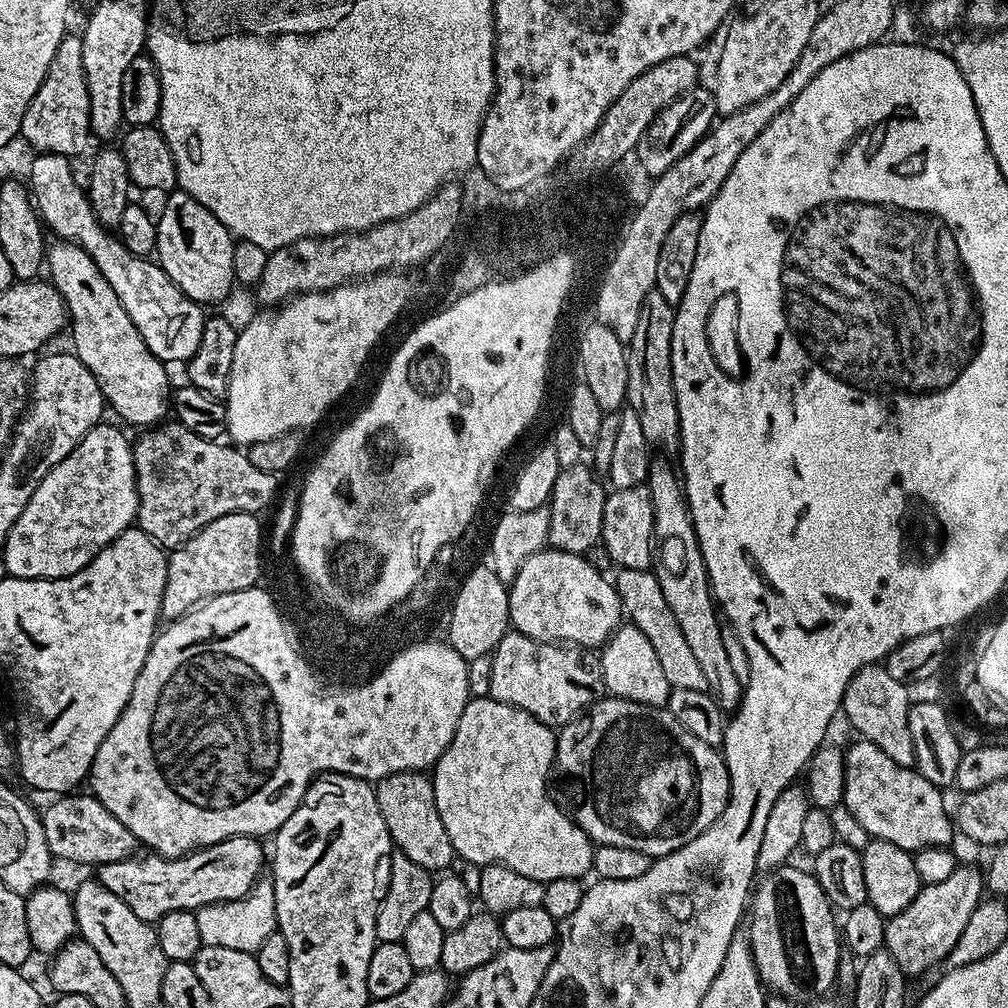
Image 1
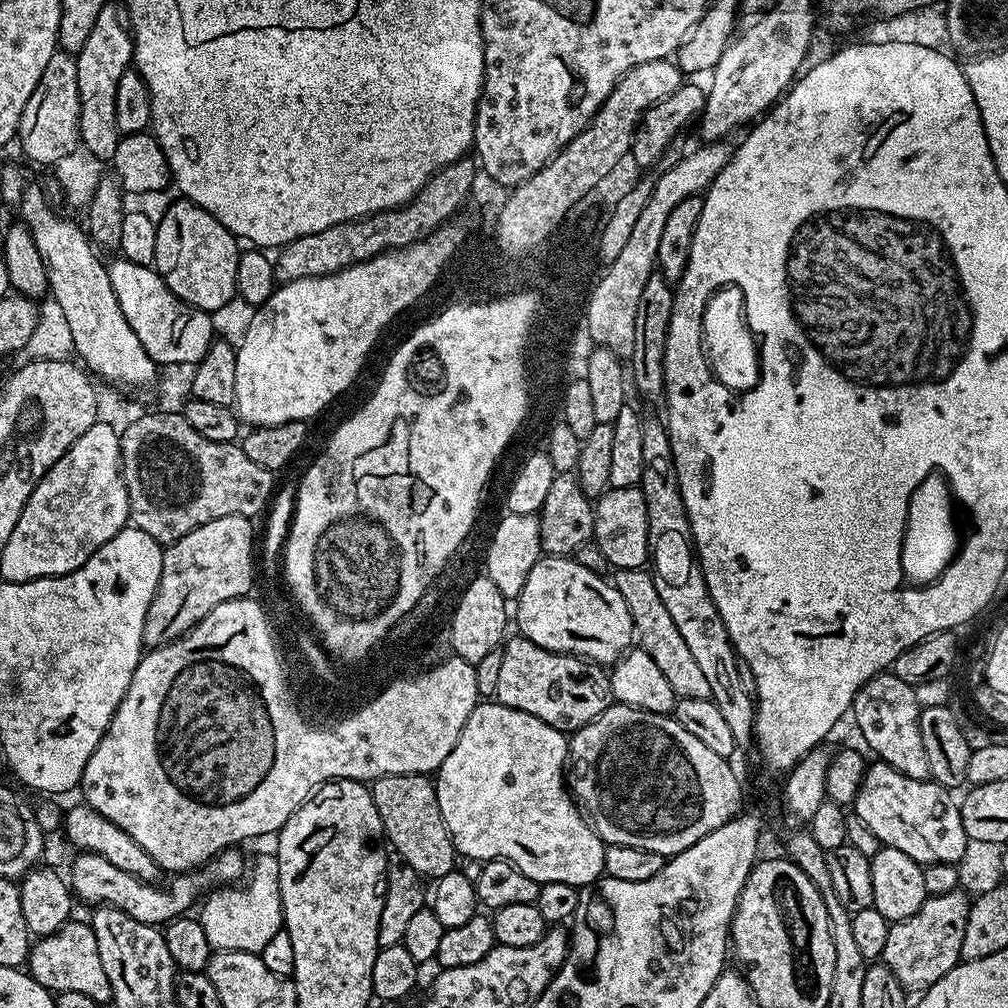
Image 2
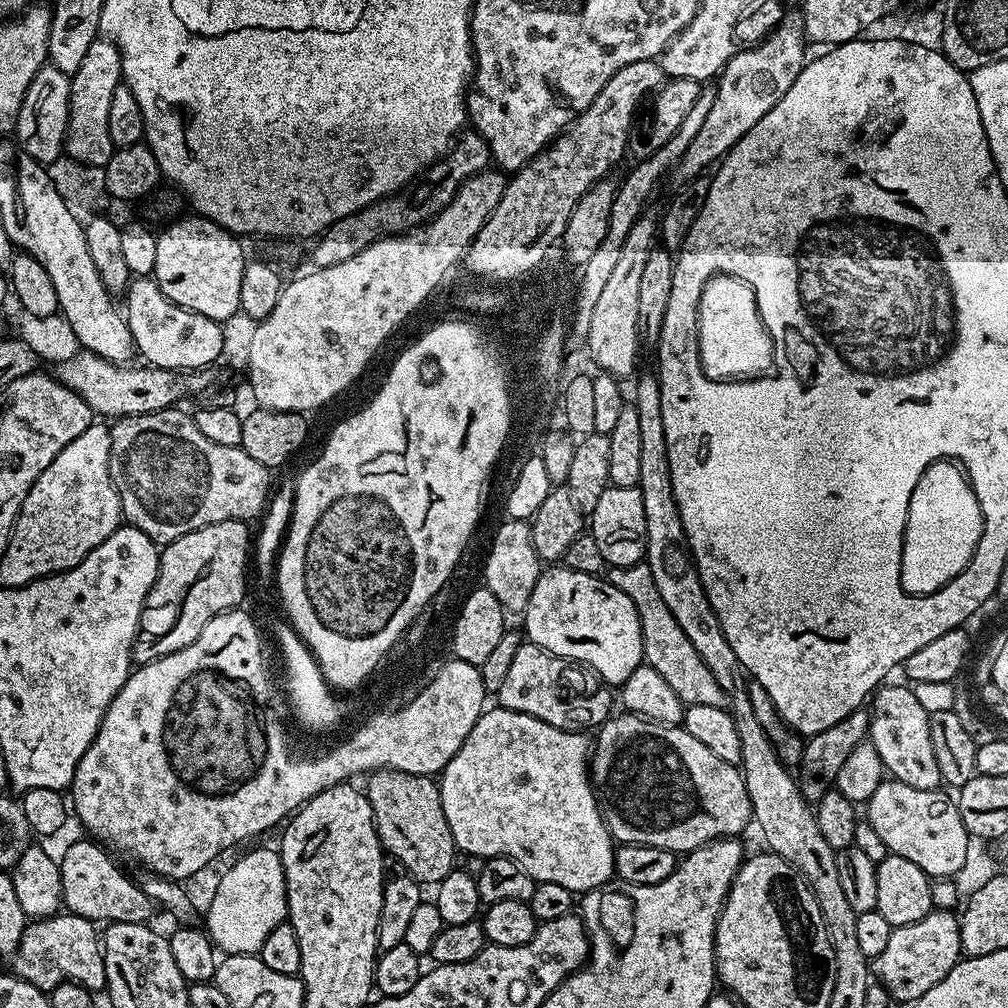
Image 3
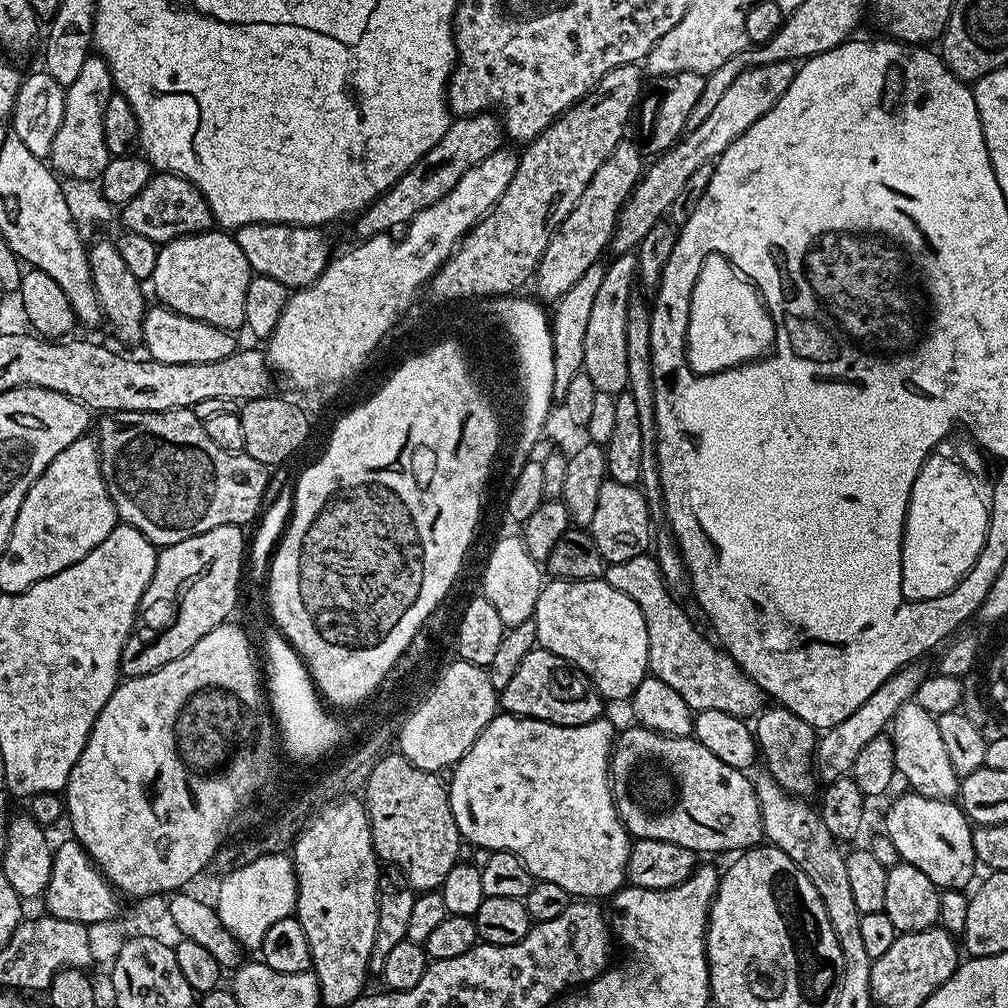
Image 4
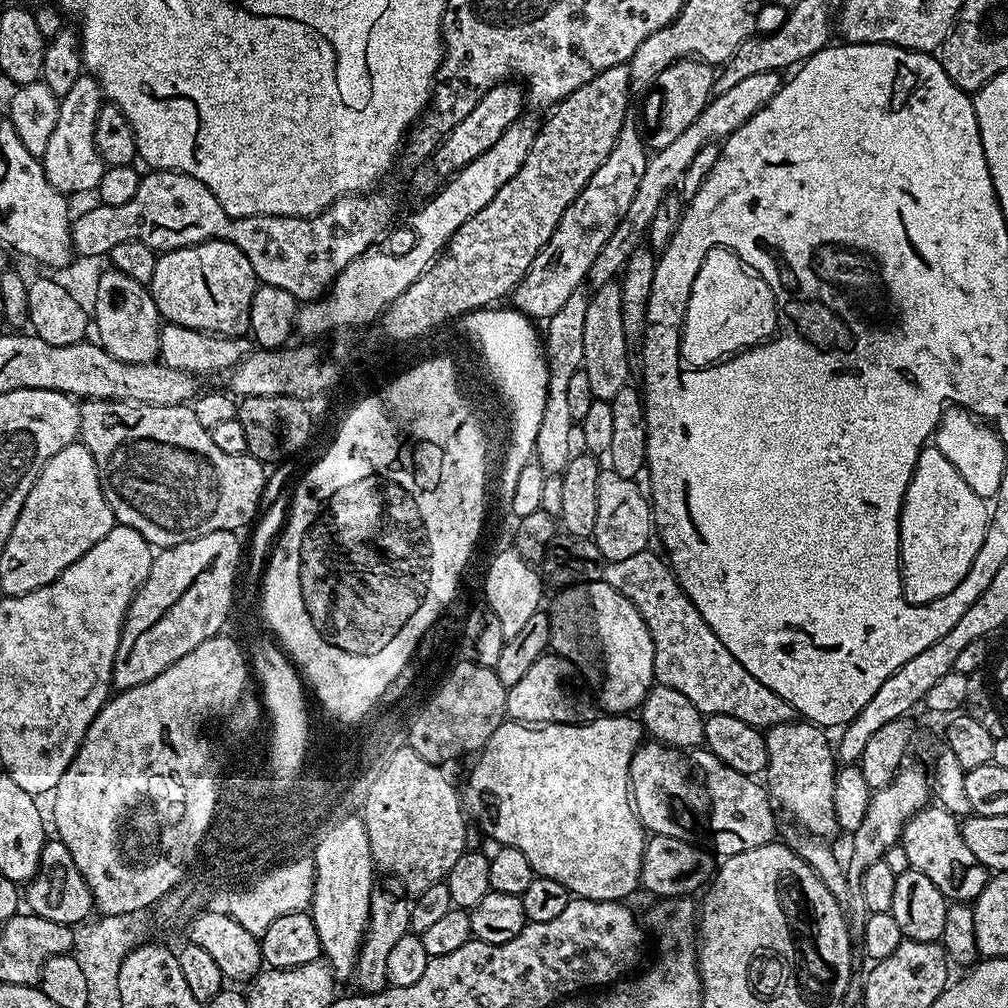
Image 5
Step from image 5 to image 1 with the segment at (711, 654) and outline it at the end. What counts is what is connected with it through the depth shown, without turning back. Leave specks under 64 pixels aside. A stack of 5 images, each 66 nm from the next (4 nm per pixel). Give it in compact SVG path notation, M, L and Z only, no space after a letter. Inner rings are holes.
M620 568L615 573L614 583L621 609L626 613L630 623L642 630L642 634L646 634L650 646L654 646L654 655L658 658L662 671L666 674L666 682L670 682L672 689L709 691L706 674L702 674L702 666L698 666L686 637L682 635L682 630L678 630L678 621L674 619L670 606L666 606L666 598L662 598L662 586L658 586L655 571L646 568Z

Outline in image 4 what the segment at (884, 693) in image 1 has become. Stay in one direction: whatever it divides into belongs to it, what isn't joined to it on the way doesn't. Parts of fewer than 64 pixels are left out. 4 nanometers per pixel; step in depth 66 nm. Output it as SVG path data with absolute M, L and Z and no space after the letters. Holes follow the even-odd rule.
M914 702L904 704L892 718L890 735L896 771L899 779L908 783L907 787L911 791L939 800L952 800L959 793L962 778L954 770L950 754L946 754L946 746L942 742L935 716L931 716Z

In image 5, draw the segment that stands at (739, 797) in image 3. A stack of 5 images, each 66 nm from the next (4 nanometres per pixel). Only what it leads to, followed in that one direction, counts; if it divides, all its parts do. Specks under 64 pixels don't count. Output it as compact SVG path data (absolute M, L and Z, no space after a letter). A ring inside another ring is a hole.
M641 743L630 762L628 783L632 807L649 833L689 840L720 858L742 854L742 850L754 850L754 846L766 846L777 839L777 809L767 787L759 779L730 770L726 762L707 750Z

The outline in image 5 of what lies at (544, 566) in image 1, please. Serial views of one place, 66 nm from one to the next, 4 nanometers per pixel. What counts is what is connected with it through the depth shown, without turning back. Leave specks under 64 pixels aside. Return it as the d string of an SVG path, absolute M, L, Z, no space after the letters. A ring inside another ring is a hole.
M595 580L589 584L575 584L572 588L563 589L559 593L560 596L553 602L550 607L550 648L557 656L565 656L570 663L575 664L580 669L585 681L593 682L596 680L596 688L594 684L594 696L598 701L599 707L608 714L632 714L639 709L644 700L648 697L648 692L654 686L656 675L654 674L654 642L650 638L650 630L646 630L646 622L642 622L642 614L638 614L636 607L630 603L622 594L618 594L618 590L614 590L614 586L610 586L605 580Z

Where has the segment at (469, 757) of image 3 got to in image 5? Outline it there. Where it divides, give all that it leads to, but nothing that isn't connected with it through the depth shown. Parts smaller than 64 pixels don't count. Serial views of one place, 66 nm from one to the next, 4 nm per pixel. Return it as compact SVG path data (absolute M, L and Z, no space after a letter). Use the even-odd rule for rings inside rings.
M600 714L586 724L520 724L516 720L508 720L500 724L498 730L494 730L494 734L490 734L490 738L475 757L476 765L473 766L464 788L462 784L464 811L469 817L476 816L476 824L485 837L497 839L501 846L522 850L522 854L526 854L526 862L530 862L536 876L554 878L554 882L562 882L562 886L566 886L566 890L571 892L573 897L582 900L627 901L627 896L635 888L641 887L640 875L646 843L646 829L641 826L636 810L632 807L628 775L630 762L640 749L645 736L644 725L639 719L628 714Z

